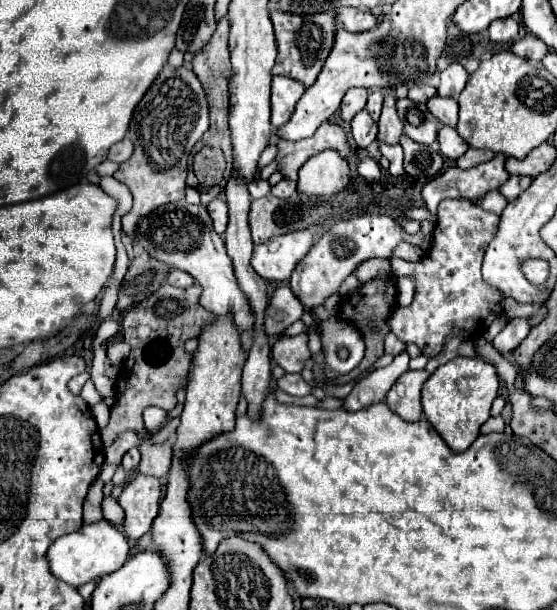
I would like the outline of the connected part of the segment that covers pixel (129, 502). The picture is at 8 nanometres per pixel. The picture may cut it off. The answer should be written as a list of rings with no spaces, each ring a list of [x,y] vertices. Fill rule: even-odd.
[[[135,474],[135,478],[123,488],[117,502],[125,510],[123,534],[129,540],[139,540],[151,530],[151,524],[159,514],[159,498],[161,486],[157,484],[157,478],[143,474]]]

